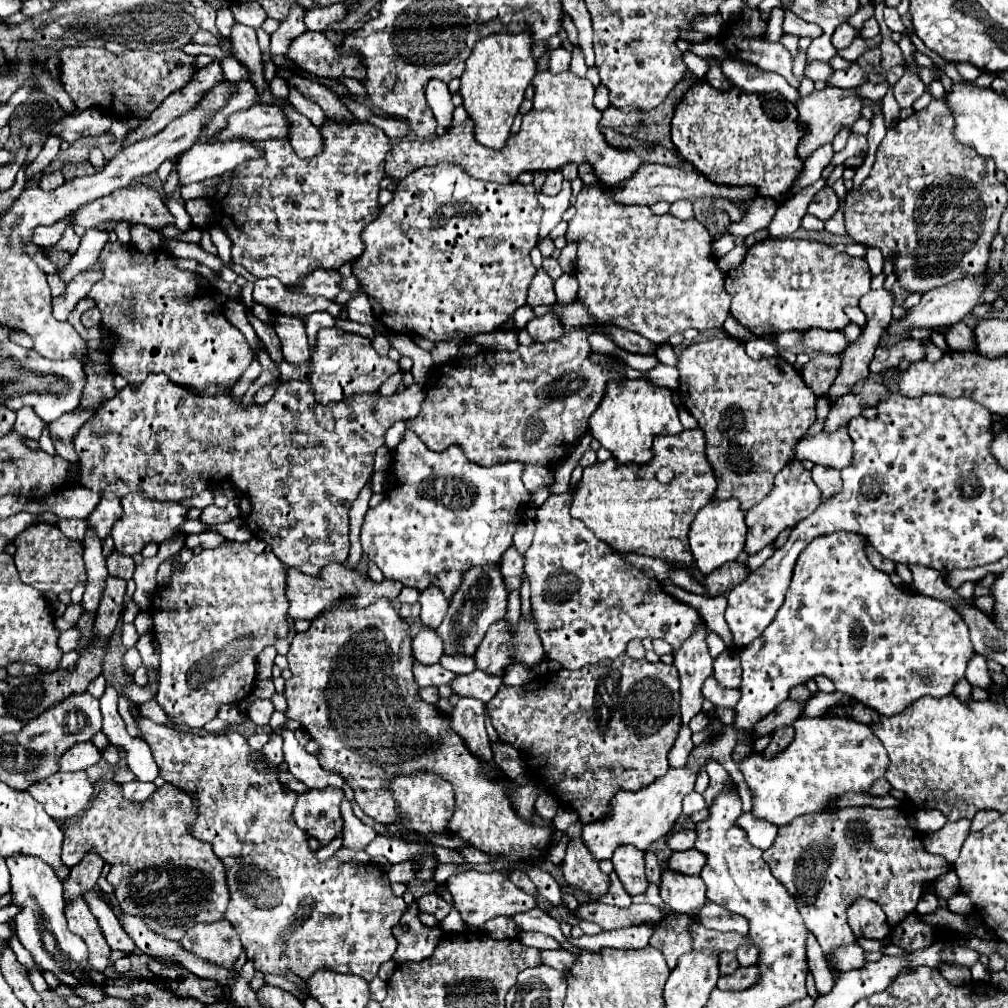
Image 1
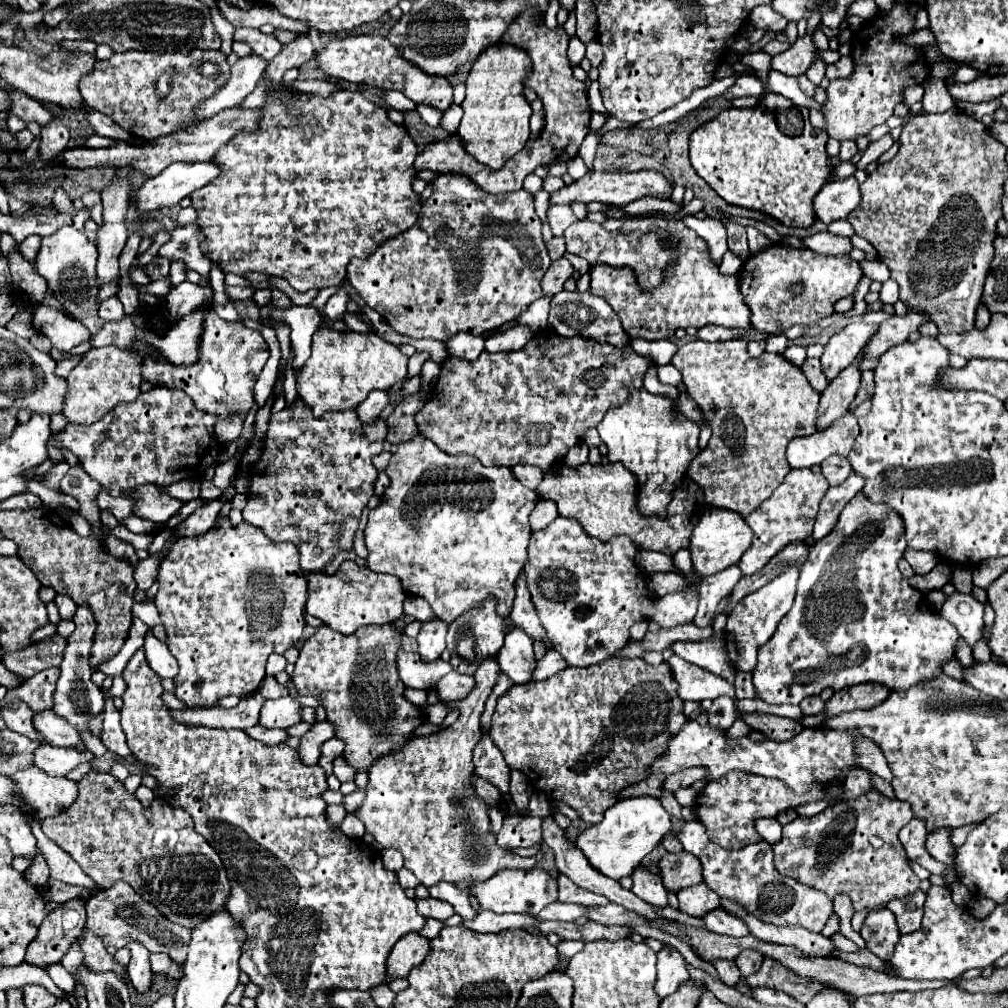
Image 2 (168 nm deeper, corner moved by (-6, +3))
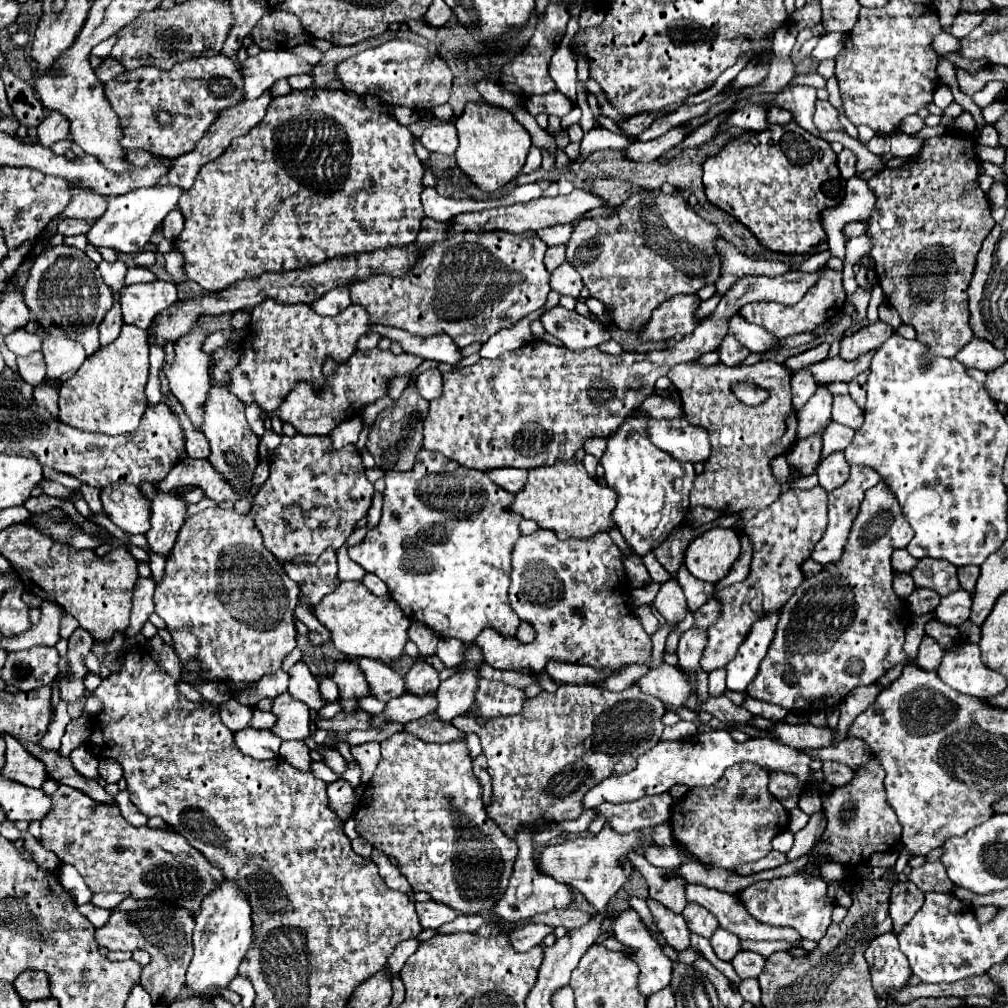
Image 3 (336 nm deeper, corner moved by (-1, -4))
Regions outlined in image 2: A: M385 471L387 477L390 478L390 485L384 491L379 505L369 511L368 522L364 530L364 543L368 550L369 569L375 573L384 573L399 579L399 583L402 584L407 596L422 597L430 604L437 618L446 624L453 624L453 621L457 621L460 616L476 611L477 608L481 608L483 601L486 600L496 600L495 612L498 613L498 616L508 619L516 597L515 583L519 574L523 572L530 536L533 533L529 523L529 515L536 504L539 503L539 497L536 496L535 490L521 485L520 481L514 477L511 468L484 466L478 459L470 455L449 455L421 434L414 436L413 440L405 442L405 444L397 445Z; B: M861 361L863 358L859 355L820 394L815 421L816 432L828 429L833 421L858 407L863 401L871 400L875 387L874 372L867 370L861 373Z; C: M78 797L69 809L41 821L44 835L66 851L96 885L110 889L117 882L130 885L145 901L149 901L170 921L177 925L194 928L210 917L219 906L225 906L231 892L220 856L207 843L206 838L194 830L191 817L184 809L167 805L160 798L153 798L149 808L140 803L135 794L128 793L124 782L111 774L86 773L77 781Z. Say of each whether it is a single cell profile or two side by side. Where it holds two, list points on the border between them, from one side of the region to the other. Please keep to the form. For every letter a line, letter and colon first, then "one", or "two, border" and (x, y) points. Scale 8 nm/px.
A: one
B: two, border (861, 373), (857, 390), (848, 407), (850, 410)
C: one

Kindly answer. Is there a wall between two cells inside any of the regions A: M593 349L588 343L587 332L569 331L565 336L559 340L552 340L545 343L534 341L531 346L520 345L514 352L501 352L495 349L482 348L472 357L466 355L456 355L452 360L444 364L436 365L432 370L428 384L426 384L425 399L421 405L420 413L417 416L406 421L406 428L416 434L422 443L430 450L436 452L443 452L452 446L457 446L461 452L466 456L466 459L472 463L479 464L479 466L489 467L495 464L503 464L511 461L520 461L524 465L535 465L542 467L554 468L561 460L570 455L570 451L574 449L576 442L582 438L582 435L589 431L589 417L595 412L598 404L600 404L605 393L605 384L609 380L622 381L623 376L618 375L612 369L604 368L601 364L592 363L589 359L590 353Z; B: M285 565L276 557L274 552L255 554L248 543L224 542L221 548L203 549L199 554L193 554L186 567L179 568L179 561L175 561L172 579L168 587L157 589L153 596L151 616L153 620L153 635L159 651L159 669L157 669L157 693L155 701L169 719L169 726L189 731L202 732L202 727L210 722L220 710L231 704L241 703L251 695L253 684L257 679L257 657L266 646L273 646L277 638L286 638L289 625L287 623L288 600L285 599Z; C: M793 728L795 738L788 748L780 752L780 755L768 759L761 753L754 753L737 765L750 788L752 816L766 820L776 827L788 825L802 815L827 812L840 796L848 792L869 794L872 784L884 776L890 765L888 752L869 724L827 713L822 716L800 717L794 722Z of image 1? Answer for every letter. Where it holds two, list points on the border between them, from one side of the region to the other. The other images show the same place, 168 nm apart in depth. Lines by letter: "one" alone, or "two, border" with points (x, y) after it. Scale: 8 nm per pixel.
A: one
B: one
C: one

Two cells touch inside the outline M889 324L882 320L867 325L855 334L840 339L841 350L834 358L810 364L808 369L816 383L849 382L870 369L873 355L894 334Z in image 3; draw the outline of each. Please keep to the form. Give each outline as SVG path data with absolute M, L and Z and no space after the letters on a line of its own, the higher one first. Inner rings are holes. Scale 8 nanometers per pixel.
M875 321L871 325L857 330L855 334L843 335L840 339L839 357L845 361L853 361L869 350L878 349L894 333L892 326L886 324L886 322Z
M869 350L853 361L845 361L838 356L823 359L810 364L808 369L816 383L849 382L855 376L870 369L870 364L876 350Z

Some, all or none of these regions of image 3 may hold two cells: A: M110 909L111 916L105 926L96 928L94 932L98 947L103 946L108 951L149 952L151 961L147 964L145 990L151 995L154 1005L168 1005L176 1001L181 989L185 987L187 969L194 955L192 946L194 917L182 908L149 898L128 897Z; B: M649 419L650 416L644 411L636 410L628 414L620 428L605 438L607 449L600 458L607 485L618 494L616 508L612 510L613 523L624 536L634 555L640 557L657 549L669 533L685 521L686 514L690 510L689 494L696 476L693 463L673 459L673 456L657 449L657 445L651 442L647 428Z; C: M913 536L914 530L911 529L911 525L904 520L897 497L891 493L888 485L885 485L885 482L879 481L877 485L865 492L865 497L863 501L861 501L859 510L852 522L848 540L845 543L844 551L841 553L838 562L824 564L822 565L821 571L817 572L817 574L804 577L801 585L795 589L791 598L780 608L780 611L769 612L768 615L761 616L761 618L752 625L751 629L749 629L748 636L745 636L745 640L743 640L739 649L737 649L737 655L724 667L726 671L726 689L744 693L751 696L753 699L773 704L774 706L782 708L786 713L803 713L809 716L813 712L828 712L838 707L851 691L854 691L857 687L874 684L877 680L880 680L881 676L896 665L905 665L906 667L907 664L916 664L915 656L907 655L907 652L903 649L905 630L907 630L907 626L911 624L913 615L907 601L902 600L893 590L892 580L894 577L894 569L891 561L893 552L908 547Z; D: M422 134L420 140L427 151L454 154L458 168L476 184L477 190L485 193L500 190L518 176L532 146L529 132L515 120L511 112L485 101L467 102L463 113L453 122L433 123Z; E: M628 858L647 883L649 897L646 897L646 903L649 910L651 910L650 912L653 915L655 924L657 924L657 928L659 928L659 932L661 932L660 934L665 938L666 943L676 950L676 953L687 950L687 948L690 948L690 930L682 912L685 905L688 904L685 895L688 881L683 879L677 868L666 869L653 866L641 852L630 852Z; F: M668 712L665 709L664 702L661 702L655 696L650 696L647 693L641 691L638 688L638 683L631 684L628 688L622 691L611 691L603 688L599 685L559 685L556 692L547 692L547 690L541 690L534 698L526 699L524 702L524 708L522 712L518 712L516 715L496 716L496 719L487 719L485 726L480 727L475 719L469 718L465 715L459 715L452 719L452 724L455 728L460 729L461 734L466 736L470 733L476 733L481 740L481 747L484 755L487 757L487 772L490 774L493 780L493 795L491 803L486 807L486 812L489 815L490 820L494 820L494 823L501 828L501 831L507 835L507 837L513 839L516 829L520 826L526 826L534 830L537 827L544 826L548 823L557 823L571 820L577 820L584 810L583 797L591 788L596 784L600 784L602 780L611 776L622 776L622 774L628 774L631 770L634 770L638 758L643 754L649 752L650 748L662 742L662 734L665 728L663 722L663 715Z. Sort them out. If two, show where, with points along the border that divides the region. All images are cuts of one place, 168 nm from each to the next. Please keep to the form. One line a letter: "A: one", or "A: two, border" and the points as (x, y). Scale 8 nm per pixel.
A: one
B: one
C: two, border (780, 611), (774, 636), (754, 677), (746, 687), (745, 693)
D: two, border (453, 122), (457, 134), (457, 145), (454, 153)
E: two, border (649, 898), (654, 898), (663, 906), (681, 914)
F: one

